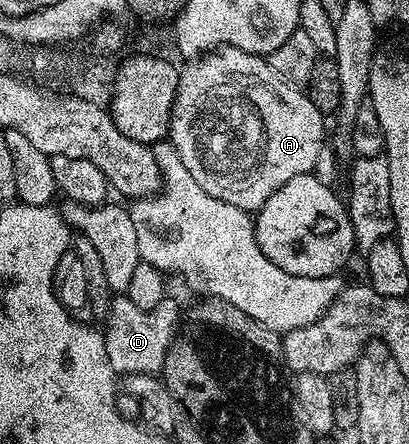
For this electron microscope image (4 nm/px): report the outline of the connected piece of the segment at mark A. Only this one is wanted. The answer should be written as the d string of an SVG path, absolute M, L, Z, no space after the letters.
M225 46L207 51L178 73L178 89L170 107L168 142L180 154L188 174L203 190L220 202L232 202L240 210L254 214L288 182L288 178L309 176L316 158L327 143L324 115L301 87L282 80L266 58L253 56L239 48Z

